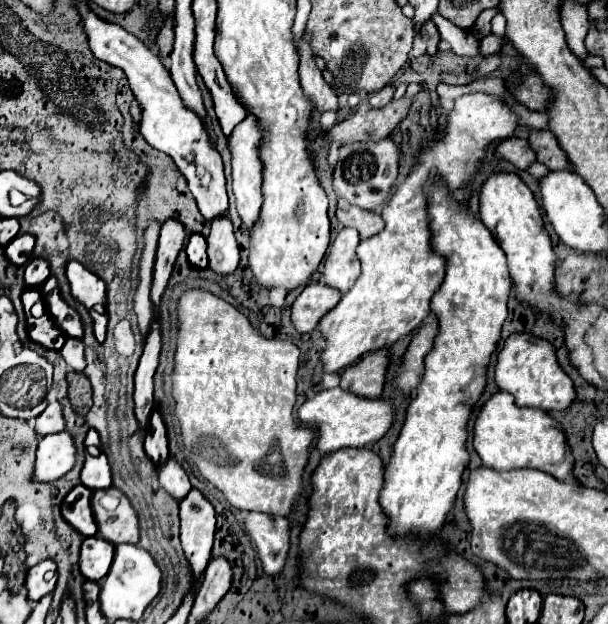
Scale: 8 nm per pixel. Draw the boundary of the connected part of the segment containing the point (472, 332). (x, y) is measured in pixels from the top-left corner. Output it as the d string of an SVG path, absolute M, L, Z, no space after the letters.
M436 180L428 188L430 194L430 228L432 228L432 248L438 250L440 256L446 258L446 278L438 292L432 296L430 308L438 318L438 336L434 338L432 350L424 358L424 374L416 388L416 398L410 402L404 426L394 444L394 452L390 464L386 466L386 480L380 492L380 504L390 518L390 532L394 536L402 534L420 534L422 538L428 534L440 532L444 526L446 514L454 504L458 488L462 484L462 472L468 466L466 438L468 438L468 418L472 408L480 400L486 388L486 372L492 354L498 350L498 340L502 332L502 324L508 316L506 304L512 290L512 280L506 268L506 256L490 230L474 218L470 212L462 212L460 204L446 196L446 188Z

